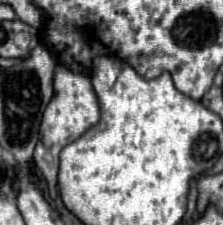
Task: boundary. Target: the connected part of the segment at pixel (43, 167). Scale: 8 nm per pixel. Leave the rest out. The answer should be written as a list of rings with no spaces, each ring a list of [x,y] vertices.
[[[56,65],[52,85],[54,85],[54,95],[52,95],[52,99],[50,99],[46,111],[44,111],[44,117],[42,117],[42,123],[40,123],[40,141],[38,141],[36,151],[34,151],[36,169],[48,181],[49,198],[51,200],[56,198],[58,194],[58,155],[60,155],[60,151],[68,143],[78,139],[84,131],[88,131],[92,125],[96,125],[98,119],[100,119],[98,99],[94,95],[92,83],[86,75],[72,73],[72,69],[64,69],[64,65]]]

